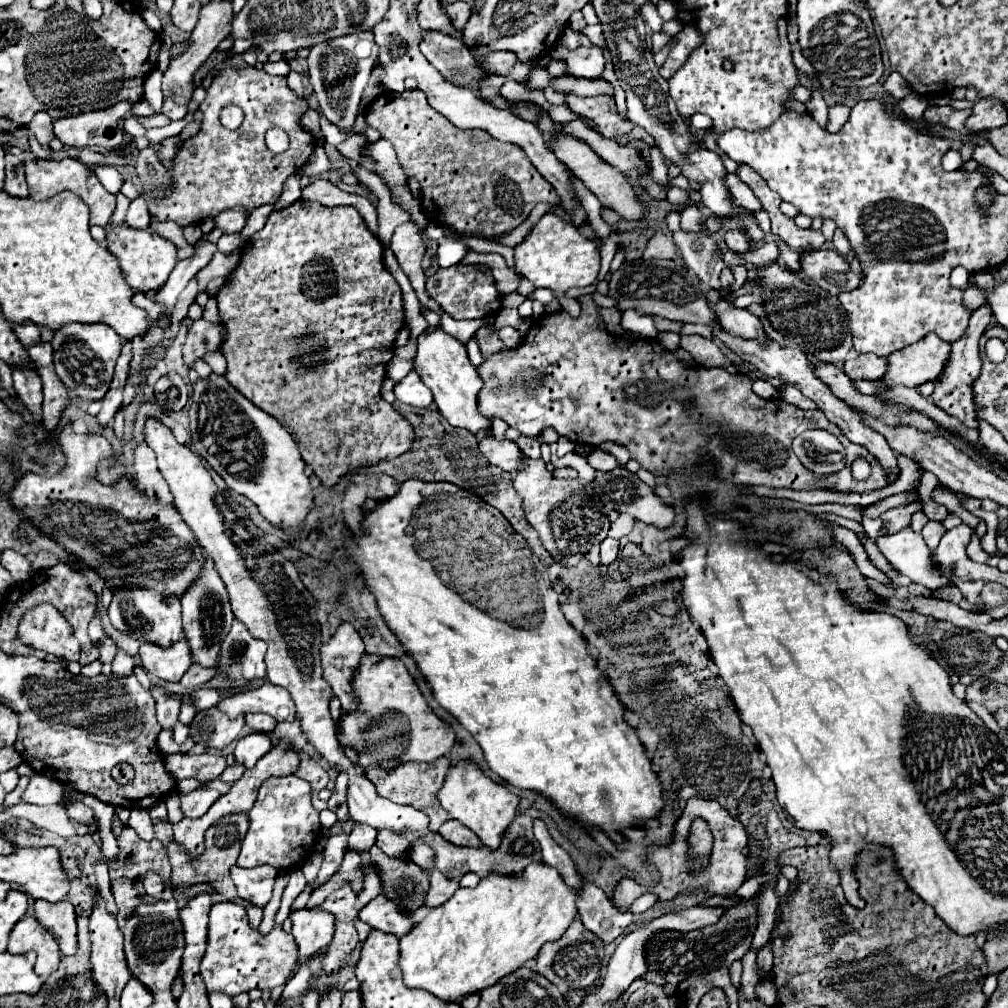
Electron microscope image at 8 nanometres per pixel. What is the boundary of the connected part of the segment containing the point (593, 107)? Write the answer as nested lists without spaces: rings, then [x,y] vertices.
[[[572,96],[572,102],[568,102],[568,106],[574,112],[590,118],[594,128],[608,138],[632,130],[632,124],[626,122],[620,114],[616,114],[616,104],[614,98],[610,96],[592,96],[592,98]]]

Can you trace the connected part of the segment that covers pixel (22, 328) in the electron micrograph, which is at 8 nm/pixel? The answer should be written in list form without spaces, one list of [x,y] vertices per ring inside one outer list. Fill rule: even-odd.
[[[22,322],[22,324],[14,324],[14,334],[16,338],[22,342],[24,348],[28,348],[28,344],[40,340],[40,330],[36,324],[30,324],[30,322]]]

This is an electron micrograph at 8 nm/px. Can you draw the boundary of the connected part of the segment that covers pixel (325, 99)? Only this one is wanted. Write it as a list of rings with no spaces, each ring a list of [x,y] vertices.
[[[354,32],[352,36],[340,36],[340,38],[332,38],[328,42],[316,44],[314,48],[310,48],[310,54],[306,58],[308,76],[318,96],[320,112],[332,124],[346,130],[348,134],[356,118],[356,108],[358,108],[362,90],[370,80],[370,70],[372,70],[372,64],[376,62],[376,56],[378,56],[378,48],[372,32]]]

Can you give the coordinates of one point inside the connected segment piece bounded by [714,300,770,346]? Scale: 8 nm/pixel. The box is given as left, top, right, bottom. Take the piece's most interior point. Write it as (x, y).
(736, 321)

